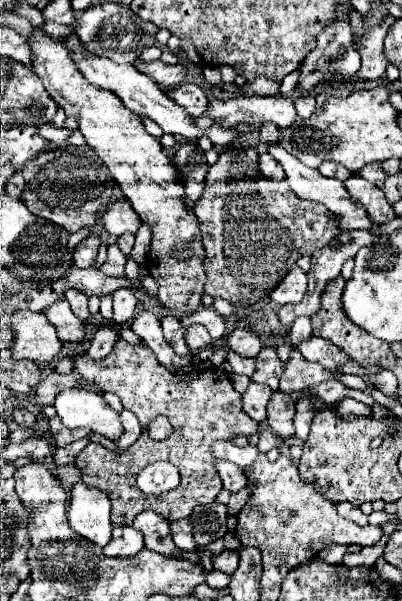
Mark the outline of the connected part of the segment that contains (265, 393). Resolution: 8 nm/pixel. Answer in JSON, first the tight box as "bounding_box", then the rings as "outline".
{"bounding_box":[242,382,270,422],"outline":[[[250,382],[246,394],[242,396],[242,404],[244,410],[248,412],[248,416],[256,422],[264,422],[266,420],[266,404],[270,400],[270,388],[266,388],[264,384],[256,384]]]}

